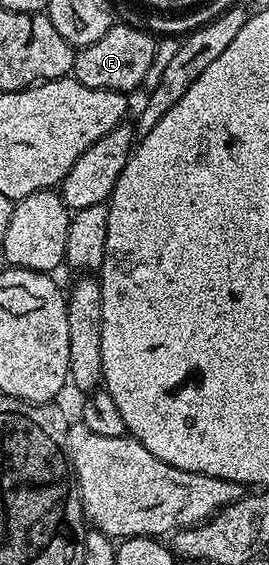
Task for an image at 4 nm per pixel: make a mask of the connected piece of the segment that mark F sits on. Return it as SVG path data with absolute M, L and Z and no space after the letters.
M118 21L112 29L108 29L108 33L104 33L104 37L100 37L100 41L92 41L92 45L77 48L72 68L73 78L80 85L88 85L88 89L123 93L139 90L157 51L155 36L149 30L141 29Z

